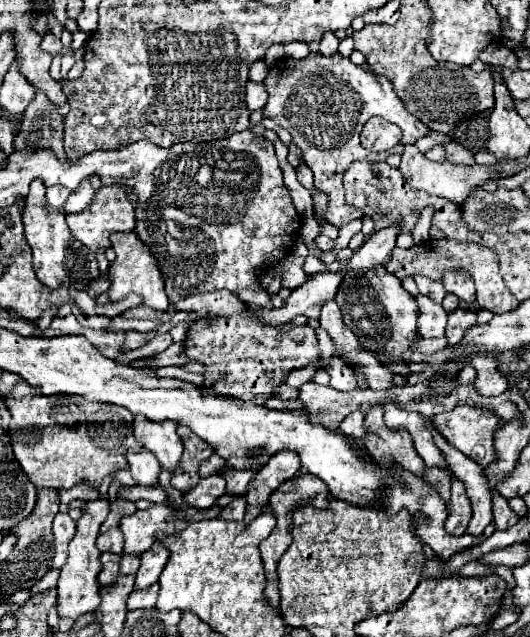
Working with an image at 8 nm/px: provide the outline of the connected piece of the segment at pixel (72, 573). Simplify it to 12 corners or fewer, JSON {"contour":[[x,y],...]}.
{"contour":[[109,500],[89,502],[57,582],[57,614],[99,608],[95,538]]}

